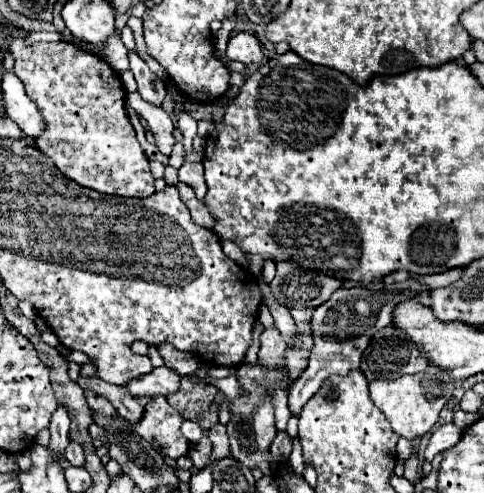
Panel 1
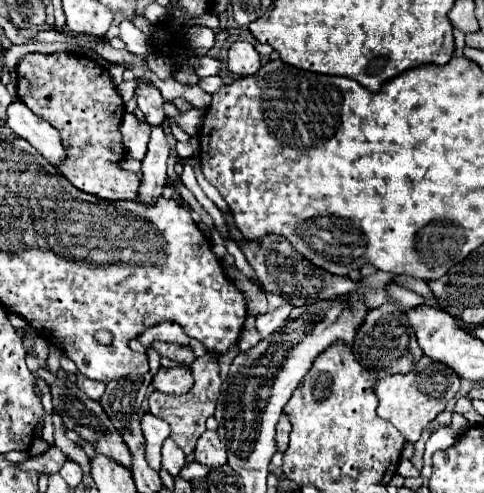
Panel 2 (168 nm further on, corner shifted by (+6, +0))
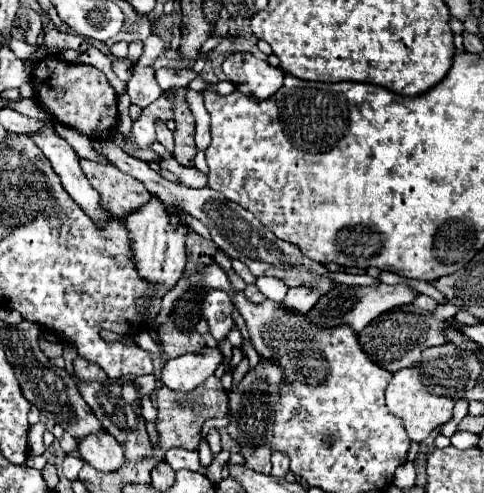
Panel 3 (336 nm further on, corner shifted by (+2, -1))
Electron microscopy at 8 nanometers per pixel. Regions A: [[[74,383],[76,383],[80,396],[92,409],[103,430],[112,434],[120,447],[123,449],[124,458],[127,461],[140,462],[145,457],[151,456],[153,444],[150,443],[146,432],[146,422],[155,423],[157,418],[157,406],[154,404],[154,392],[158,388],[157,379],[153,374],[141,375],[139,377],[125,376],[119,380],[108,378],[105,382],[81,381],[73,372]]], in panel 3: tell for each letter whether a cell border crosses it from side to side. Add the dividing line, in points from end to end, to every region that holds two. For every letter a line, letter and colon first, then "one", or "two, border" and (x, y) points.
A: two, border (153, 395), (148, 393), (140, 400), (141, 416), (145, 422)

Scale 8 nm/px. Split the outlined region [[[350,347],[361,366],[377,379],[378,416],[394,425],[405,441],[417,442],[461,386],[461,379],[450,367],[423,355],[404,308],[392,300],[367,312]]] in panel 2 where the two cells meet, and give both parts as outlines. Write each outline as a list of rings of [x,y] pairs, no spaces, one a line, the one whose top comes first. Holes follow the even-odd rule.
[[[392,300],[382,304],[380,308],[372,308],[367,312],[350,347],[356,360],[374,379],[411,372],[423,358],[423,352],[412,325],[408,323],[404,308]]]
[[[423,355],[418,365],[406,374],[393,374],[377,379],[374,392],[378,398],[377,414],[382,420],[395,426],[405,441],[417,442],[438,414],[443,412],[446,402],[456,396],[460,378],[450,367]]]

